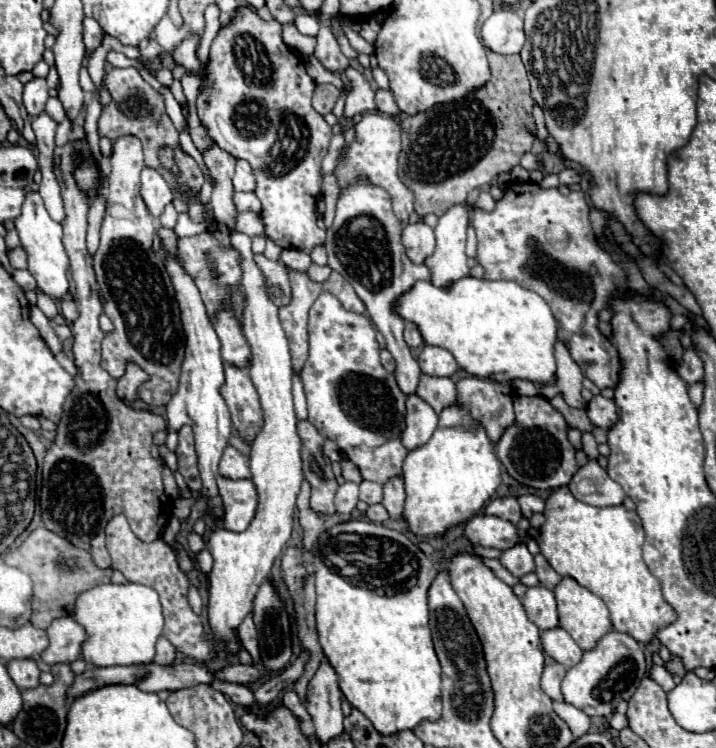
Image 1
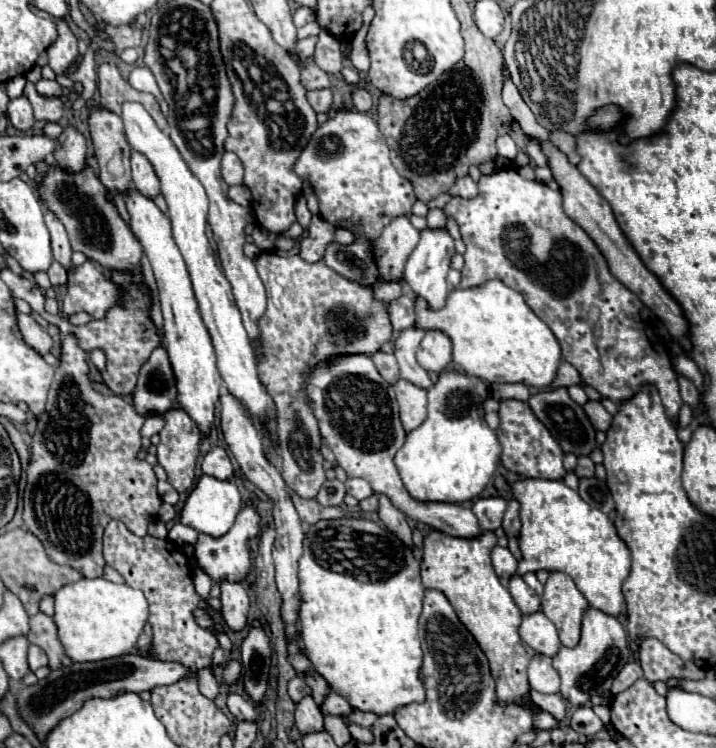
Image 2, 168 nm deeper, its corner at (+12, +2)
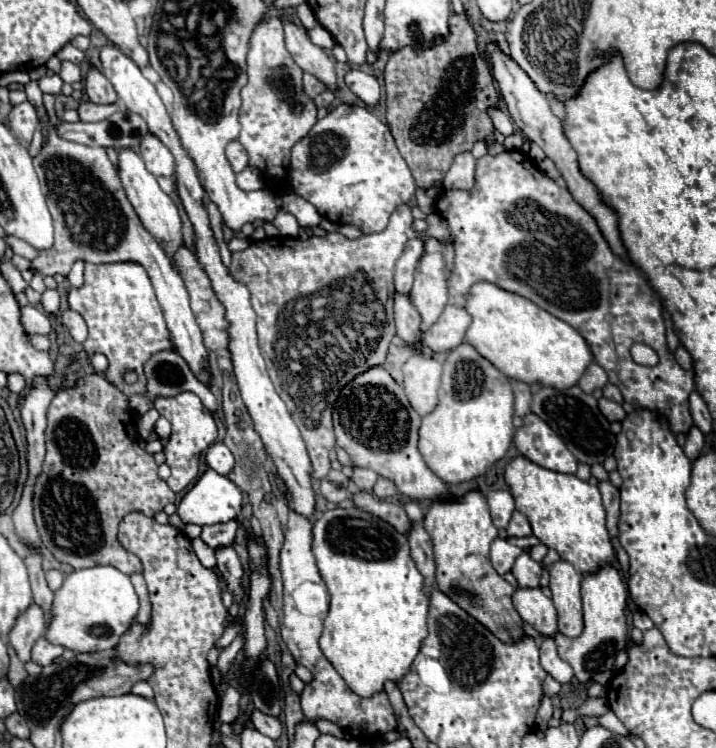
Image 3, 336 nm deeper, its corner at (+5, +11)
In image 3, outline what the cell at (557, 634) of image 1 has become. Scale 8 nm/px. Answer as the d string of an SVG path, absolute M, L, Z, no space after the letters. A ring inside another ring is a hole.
M521 589L513 593L513 605L521 619L533 625L539 633L553 637L557 633L557 609L541 589Z

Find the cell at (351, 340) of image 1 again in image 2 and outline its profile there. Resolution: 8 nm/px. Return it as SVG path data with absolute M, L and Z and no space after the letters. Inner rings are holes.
M340 354L326 358L324 362L304 370L304 384L306 400L318 420L322 442L334 452L338 464L350 478L368 480L376 494L386 494L408 518L428 524L448 536L478 538L484 534L470 508L444 502L416 502L406 492L392 462L396 450L406 438L398 418L394 388L380 376L368 354Z

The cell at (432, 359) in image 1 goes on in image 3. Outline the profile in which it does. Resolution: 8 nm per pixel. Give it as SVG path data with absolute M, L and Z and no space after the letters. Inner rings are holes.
M447 305L439 321L425 333L425 345L435 353L451 351L455 349L455 345L463 343L469 323L471 323L471 315L463 307Z

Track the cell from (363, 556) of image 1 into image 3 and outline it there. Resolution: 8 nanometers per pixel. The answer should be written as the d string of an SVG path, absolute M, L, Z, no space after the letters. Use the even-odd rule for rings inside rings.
M357 507L325 511L313 523L311 551L331 595L331 607L325 617L319 645L351 691L361 697L371 697L373 693L383 691L385 681L399 681L407 673L421 641L427 637L429 597L423 593L423 575L409 555L407 537L379 517Z

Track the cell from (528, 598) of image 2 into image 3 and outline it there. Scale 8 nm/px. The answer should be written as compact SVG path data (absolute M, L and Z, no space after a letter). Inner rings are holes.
M523 549L523 553L517 557L511 573L517 577L519 587L539 587L539 577L543 573L541 563L531 559L529 549Z

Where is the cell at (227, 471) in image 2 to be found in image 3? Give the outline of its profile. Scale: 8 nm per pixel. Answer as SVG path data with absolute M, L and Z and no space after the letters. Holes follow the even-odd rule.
M213 443L209 449L207 449L207 465L217 471L219 475L227 475L231 469L233 469L233 455L231 451L223 445L223 443Z

